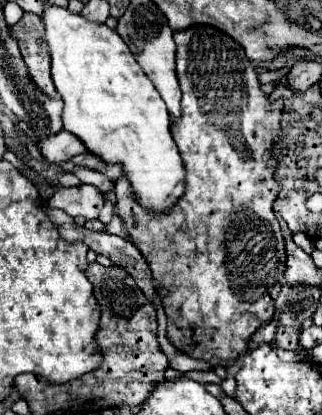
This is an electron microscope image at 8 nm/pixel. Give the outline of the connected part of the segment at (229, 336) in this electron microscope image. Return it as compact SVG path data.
M193 25L193 27L185 29L185 31L175 31L173 37L175 37L175 43L177 43L177 69L175 71L177 71L177 79L179 79L179 85L181 85L181 91L183 91L183 99L181 99L181 117L173 119L171 133L173 133L173 139L175 139L179 151L181 151L181 159L183 159L185 173L187 173L187 177L185 177L185 193L177 199L177 203L169 211L153 213L153 211L143 209L137 203L129 179L123 175L115 183L117 215L121 217L127 233L131 235L131 241L135 243L135 247L143 253L145 261L149 263L149 267L153 271L153 285L161 293L165 293L163 307L165 307L165 313L167 313L167 319L169 319L169 323L167 323L167 337L169 337L169 341L175 347L181 347L187 353L191 353L195 359L205 359L205 361L209 361L215 367L217 363L227 365L239 353L243 353L247 349L247 341L251 339L251 335L273 317L273 311L275 311L273 301L275 301L275 297L277 297L277 293L279 293L279 289L283 285L287 255L285 255L283 233L281 233L279 221L277 221L277 217L273 213L273 201L277 197L277 183L273 179L273 167L275 167L277 161L271 155L273 139L279 137L281 113L277 109L273 109L271 99L263 93L261 83L259 83L259 73L257 73L255 65L245 57L243 47L235 39L231 39L227 33L219 31L213 25Z

